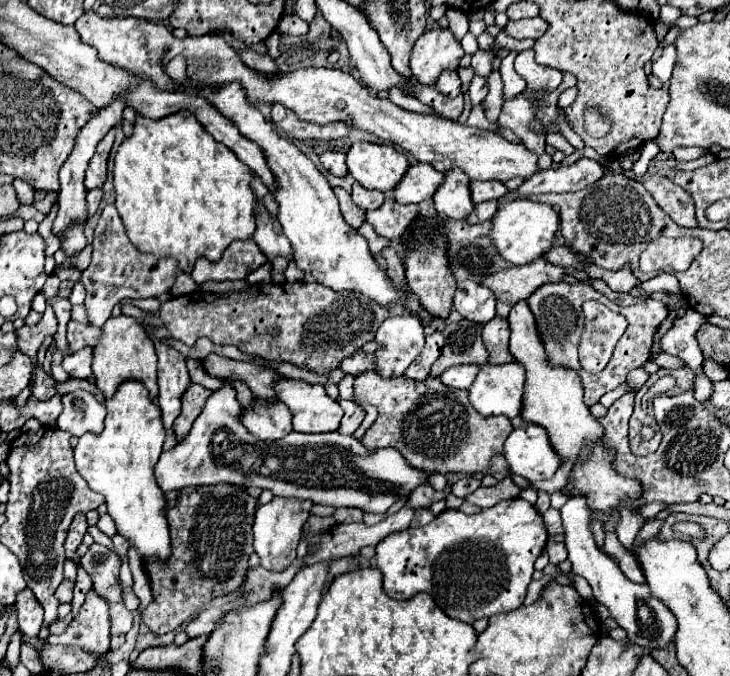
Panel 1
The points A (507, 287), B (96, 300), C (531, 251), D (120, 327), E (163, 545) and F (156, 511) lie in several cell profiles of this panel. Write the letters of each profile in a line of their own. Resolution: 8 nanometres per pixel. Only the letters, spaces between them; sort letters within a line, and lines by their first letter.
A
B
C
D
E F

